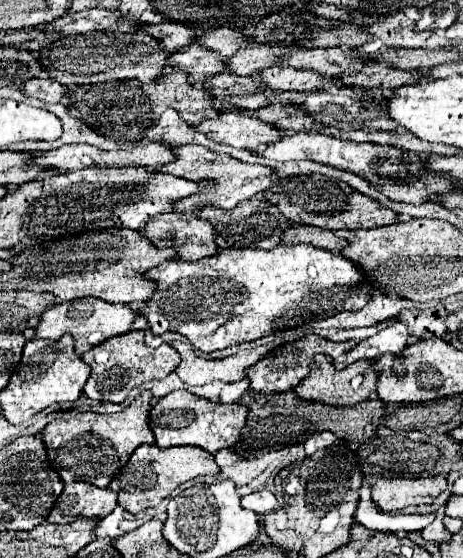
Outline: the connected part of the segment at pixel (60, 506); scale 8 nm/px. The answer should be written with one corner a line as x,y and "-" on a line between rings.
77,480
65,486
57,498
47,522
69,524
77,518
105,518
117,506
117,494
111,488
97,488

